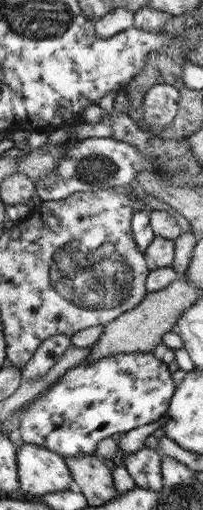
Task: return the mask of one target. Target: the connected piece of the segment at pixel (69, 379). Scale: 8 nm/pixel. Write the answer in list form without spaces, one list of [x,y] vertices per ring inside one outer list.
[[[152,352],[119,353],[95,361],[84,360],[56,377],[40,395],[20,412],[17,427],[24,443],[41,446],[61,457],[93,455],[97,443],[113,433],[126,431],[155,421],[165,413],[174,387],[166,363],[155,358]]]

